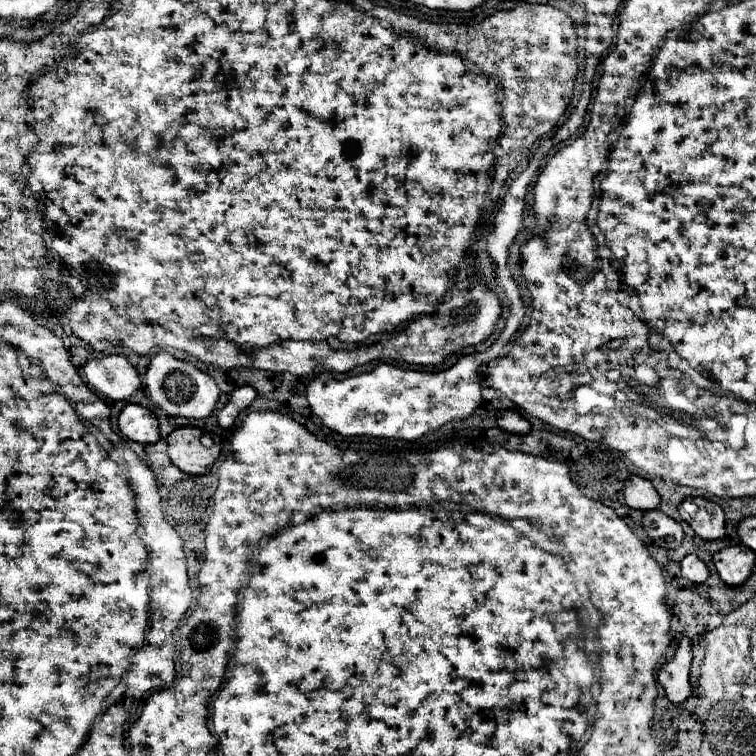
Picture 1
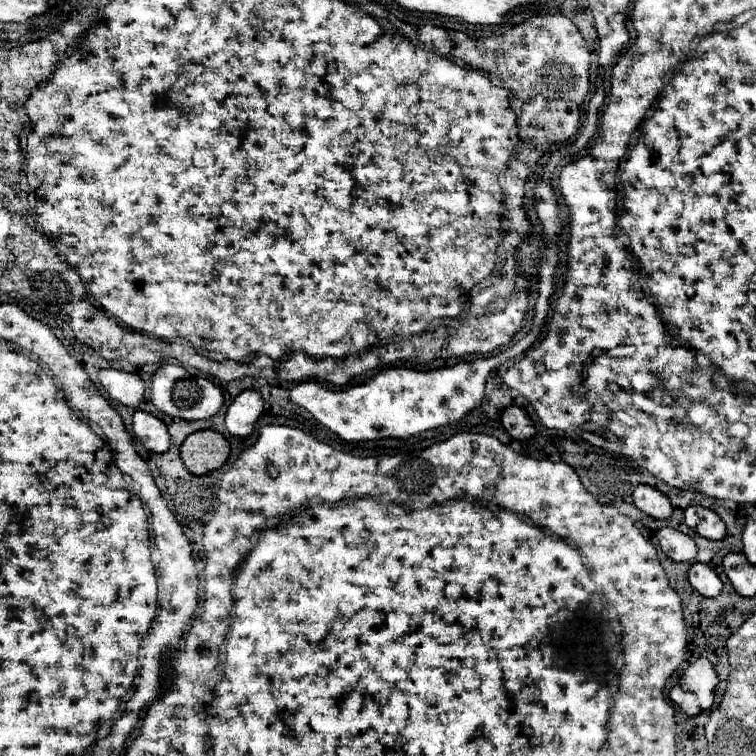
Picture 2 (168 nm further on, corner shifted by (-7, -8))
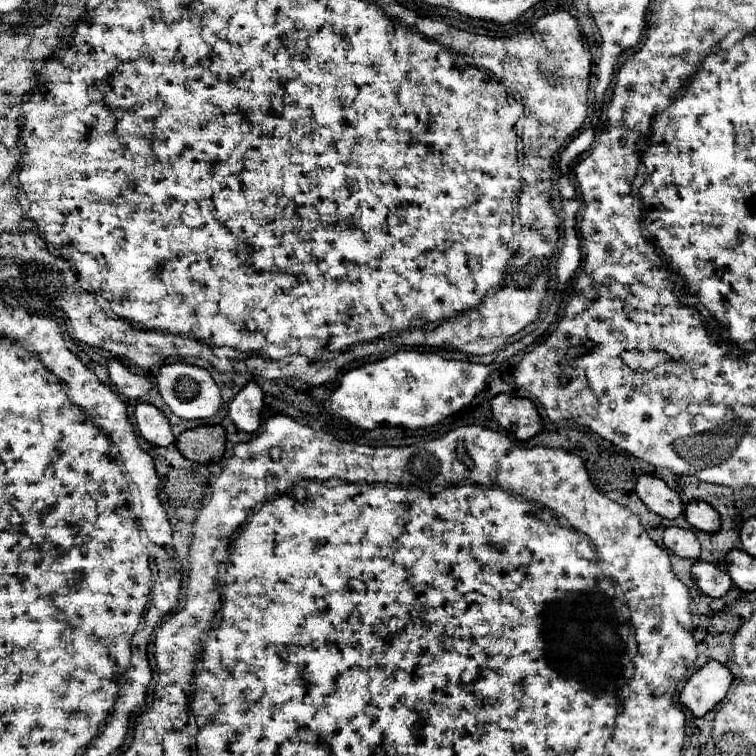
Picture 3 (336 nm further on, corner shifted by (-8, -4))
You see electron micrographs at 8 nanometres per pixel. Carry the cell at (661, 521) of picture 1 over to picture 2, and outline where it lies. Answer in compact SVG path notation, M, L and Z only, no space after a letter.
M660 528L656 532L656 536L660 540L662 552L670 560L674 560L674 562L694 562L698 548L688 534L680 532L676 528Z

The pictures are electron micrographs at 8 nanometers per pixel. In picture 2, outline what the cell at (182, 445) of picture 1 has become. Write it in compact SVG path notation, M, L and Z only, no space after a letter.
M212 430L194 432L180 446L180 458L184 466L196 476L210 474L222 468L228 456L230 456L228 440L220 432Z

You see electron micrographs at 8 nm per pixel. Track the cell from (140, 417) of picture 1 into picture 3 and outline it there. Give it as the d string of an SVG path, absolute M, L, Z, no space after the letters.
M137 404L135 418L137 418L137 428L147 442L151 442L155 446L169 446L175 442L169 420L157 406Z

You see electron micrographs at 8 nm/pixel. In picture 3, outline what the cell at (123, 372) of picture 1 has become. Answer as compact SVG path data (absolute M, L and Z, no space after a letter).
M119 360L109 362L109 378L111 378L111 384L127 398L141 398L153 388L147 376L131 374L129 368L123 366Z

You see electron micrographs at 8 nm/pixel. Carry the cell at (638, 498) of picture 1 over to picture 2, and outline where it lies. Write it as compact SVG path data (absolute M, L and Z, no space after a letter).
M646 484L636 486L632 492L632 498L634 498L634 506L652 518L670 518L672 516L670 500L652 486L646 486Z

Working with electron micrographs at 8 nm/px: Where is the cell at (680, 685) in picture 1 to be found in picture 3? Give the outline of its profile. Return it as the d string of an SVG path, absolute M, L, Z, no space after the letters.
M709 660L687 680L679 694L679 700L693 712L693 716L705 716L725 698L731 682L733 674L729 668L717 660Z

